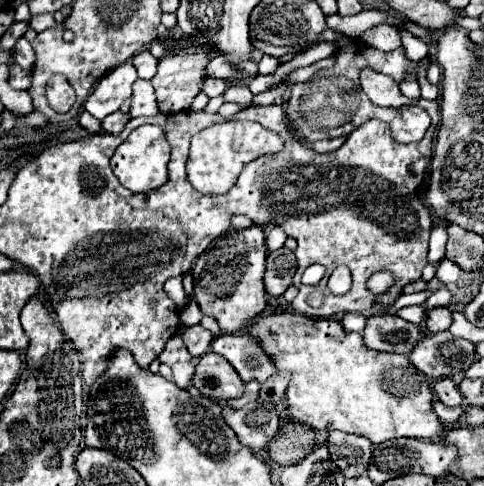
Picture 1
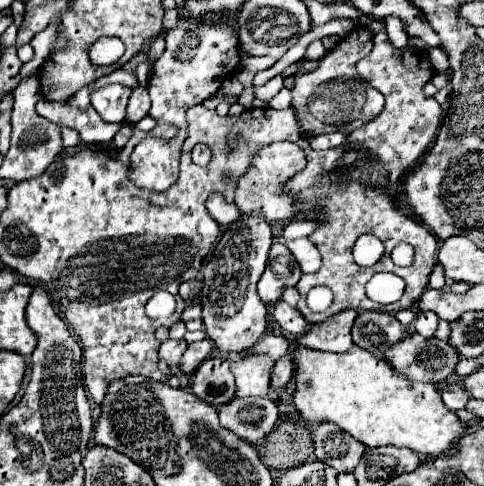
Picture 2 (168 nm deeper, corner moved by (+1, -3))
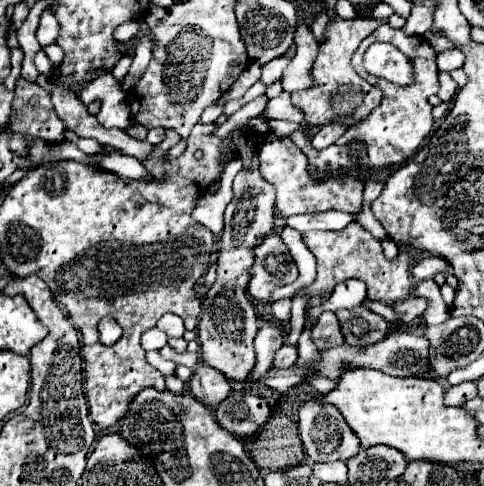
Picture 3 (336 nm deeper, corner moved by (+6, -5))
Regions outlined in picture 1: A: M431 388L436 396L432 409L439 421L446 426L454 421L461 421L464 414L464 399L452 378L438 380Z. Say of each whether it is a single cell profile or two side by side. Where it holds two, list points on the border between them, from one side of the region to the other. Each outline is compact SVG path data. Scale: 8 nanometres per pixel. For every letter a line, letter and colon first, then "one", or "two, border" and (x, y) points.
A: two, border (436, 400), (442, 401), (449, 406), (462, 406)

